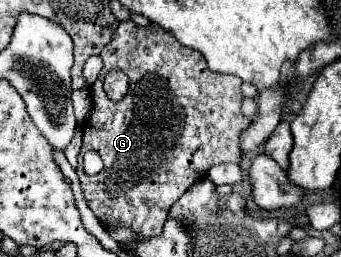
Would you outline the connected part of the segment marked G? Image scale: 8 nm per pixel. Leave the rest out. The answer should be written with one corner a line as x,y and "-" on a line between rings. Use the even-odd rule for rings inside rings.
134,21
120,23
112,41
104,47
100,57
104,61
104,69
90,87
92,113
82,127
84,143
80,155
86,151
96,151
104,161
104,169
96,175
88,175
80,159
76,173
80,177
86,203
100,219
100,223
104,227
128,225
138,233
136,239
144,241
162,233
168,209
198,179
206,177
208,169
226,161
242,161
240,135
252,123
252,119
244,117
240,111
242,79
210,71
198,51
180,45
156,23
150,23
148,27
138,27
-
110,69
120,69
130,77
130,89
122,101
110,101
102,89
104,75

